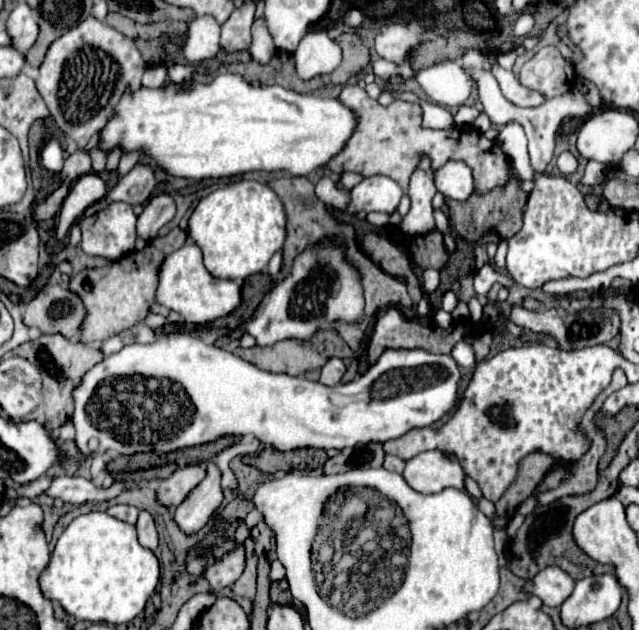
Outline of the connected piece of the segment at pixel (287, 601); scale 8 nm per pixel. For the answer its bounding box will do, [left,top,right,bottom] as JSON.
[271,581,295,605]

